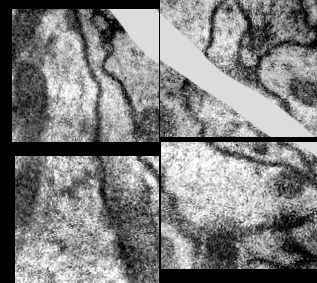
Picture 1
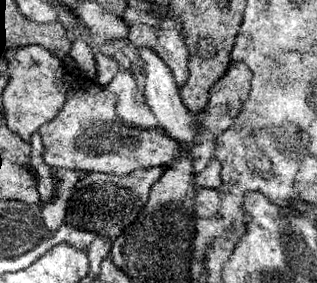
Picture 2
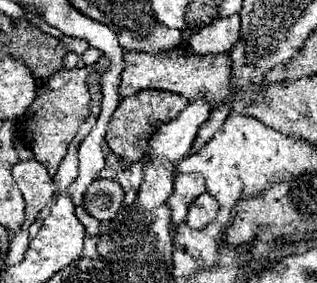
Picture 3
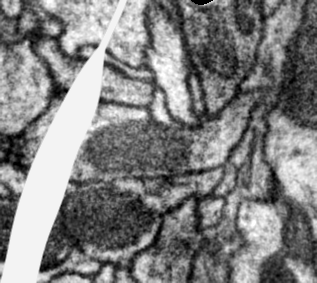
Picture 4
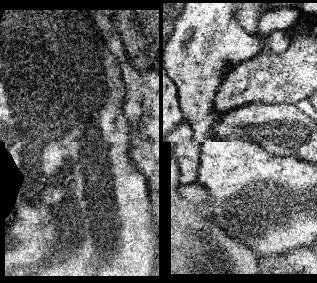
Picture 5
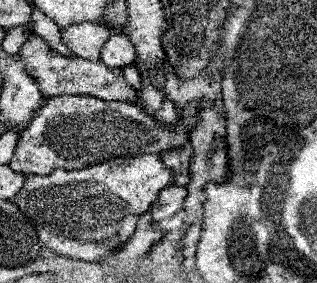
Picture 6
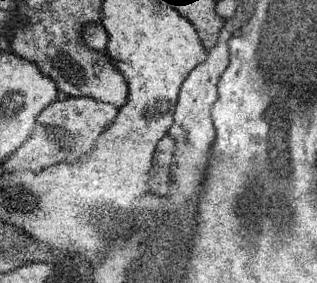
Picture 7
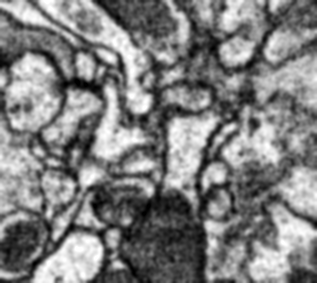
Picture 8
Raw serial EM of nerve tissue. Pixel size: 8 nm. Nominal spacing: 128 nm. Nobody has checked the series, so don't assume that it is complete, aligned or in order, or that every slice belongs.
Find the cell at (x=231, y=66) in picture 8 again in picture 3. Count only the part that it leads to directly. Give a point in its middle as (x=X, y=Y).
(x=219, y=38)

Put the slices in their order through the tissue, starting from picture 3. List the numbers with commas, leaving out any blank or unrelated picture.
3, 8, 2, 4, 6, 5, 7, 1

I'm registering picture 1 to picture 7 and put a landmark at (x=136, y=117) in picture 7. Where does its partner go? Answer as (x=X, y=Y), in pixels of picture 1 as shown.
(x=164, y=117)

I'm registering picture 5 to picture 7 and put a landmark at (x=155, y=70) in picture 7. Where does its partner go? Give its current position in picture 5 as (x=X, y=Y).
(x=197, y=72)

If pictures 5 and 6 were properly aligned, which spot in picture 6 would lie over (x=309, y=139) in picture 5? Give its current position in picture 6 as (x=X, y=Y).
(x=37, y=132)

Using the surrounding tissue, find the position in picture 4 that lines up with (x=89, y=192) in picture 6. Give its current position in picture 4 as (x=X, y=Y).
(x=117, y=198)

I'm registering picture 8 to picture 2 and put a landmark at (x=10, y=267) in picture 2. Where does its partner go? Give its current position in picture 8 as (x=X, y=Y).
(x=21, y=272)

